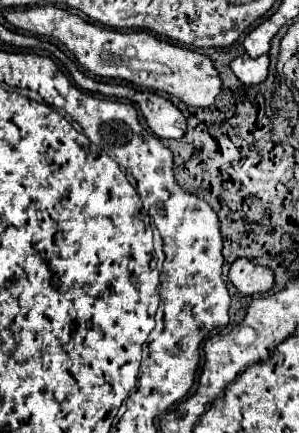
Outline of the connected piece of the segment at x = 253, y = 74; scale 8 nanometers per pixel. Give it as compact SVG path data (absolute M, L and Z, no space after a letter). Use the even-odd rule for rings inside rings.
M243 54L231 62L231 70L237 74L237 78L243 84L259 84L267 78L267 68L269 68L269 56L259 56L251 58L249 54Z

